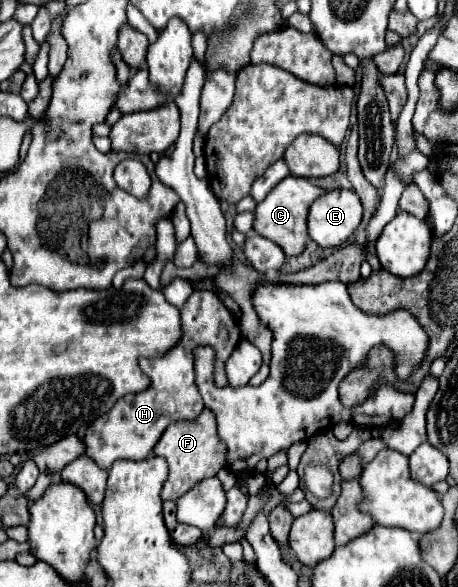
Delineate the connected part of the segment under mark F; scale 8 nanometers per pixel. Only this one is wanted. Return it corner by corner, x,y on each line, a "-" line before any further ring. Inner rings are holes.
204,408
202,414
192,422
170,424
156,444
154,454
164,456
170,466
170,478
162,488
162,500
178,500
200,480
216,476
218,470
226,466
226,444
218,438
214,412
210,412
210,408

